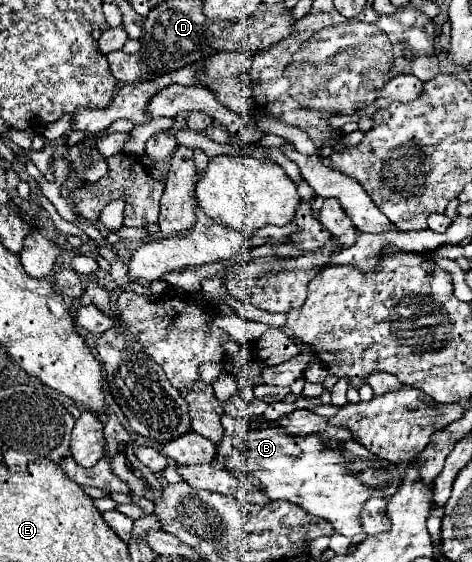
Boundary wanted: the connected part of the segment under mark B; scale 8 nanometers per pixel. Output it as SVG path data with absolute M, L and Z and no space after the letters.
M224 414L222 416L222 428L224 436L220 444L216 446L216 464L228 470L242 470L252 474L260 484L268 498L272 500L288 500L292 504L298 504L306 512L320 516L328 520L336 532L342 536L354 536L362 532L360 526L360 510L364 500L370 496L392 496L400 486L400 468L390 462L382 462L378 456L368 452L362 444L356 440L348 440L346 444L340 444L332 448L332 444L324 444L320 436L284 436L284 428L276 428L276 422L266 420L264 416L256 418L234 418Z

